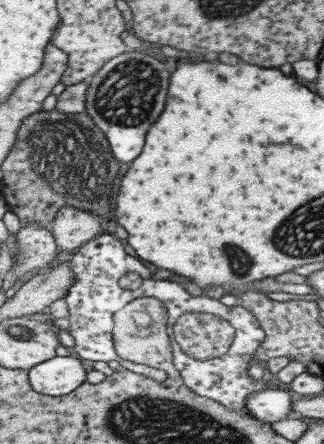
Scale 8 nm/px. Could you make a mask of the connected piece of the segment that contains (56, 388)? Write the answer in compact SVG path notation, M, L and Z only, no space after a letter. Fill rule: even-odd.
M72 353L67 357L56 355L52 360L48 360L42 364L38 364L37 367L29 369L29 379L34 391L42 395L56 397L70 395L86 382L86 364L84 360L74 356Z

